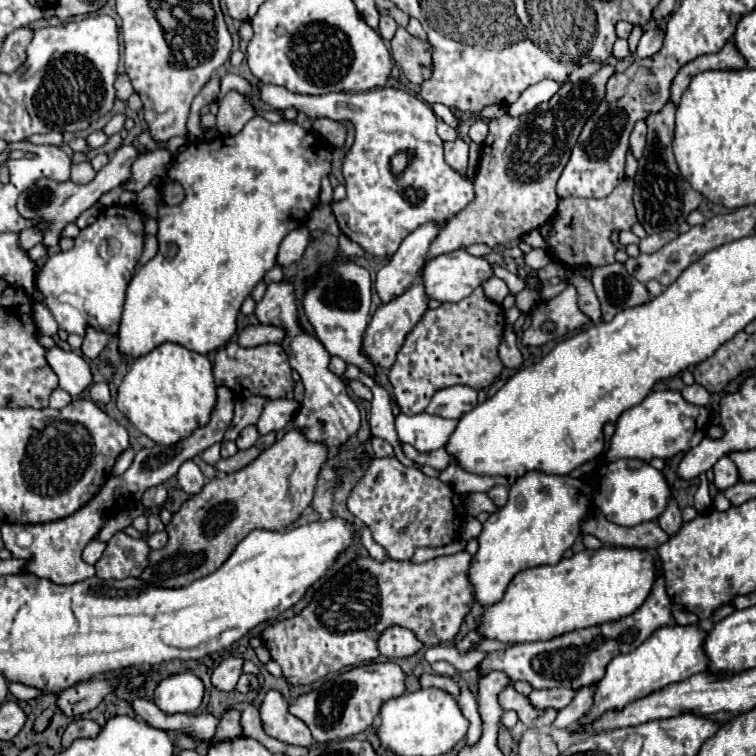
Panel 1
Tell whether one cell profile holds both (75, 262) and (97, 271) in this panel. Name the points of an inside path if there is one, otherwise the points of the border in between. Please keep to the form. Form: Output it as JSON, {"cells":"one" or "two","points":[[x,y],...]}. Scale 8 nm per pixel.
{"cells":"one","points":[[86,266]]}

